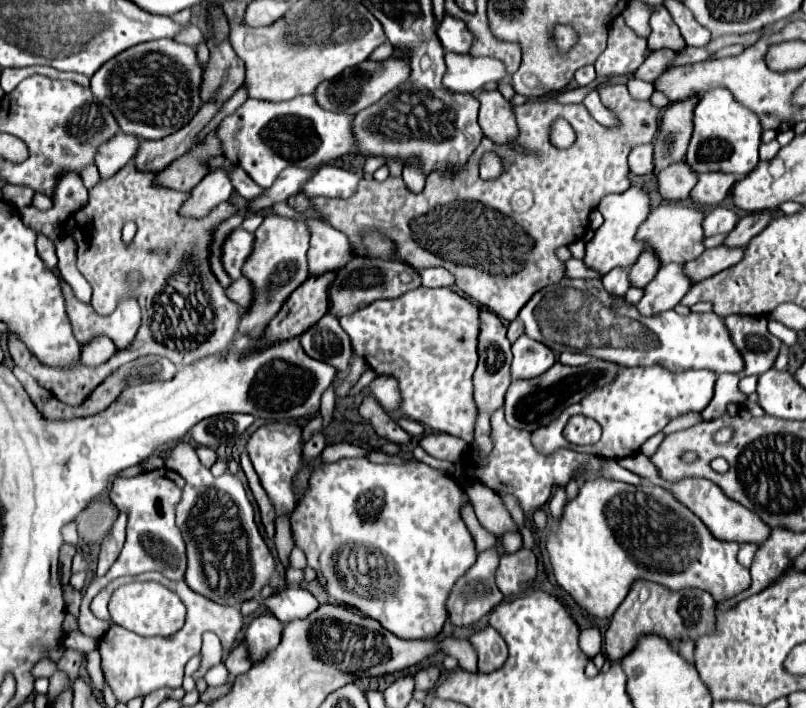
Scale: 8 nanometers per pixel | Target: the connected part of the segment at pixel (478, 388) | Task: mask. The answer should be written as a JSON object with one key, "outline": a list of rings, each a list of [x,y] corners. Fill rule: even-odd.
{"outline":[[[479,308],[479,318],[481,318],[481,330],[479,330],[479,364],[473,376],[473,384],[475,384],[475,404],[479,408],[479,416],[475,420],[475,448],[481,452],[479,456],[487,456],[487,452],[491,452],[493,441],[490,437],[491,412],[495,412],[497,408],[503,406],[503,396],[511,384],[511,344],[505,336],[507,328],[503,326],[503,322],[499,320],[499,316],[495,316],[493,312]]]}

